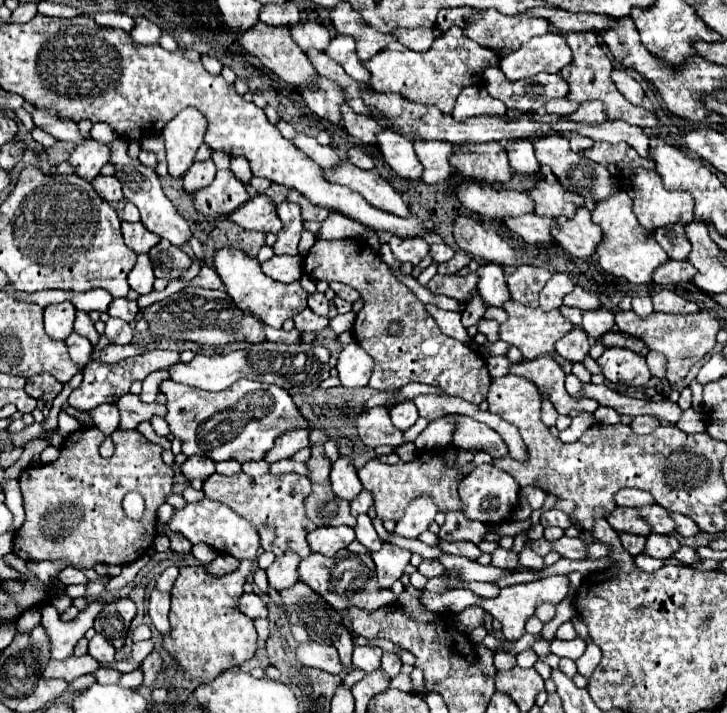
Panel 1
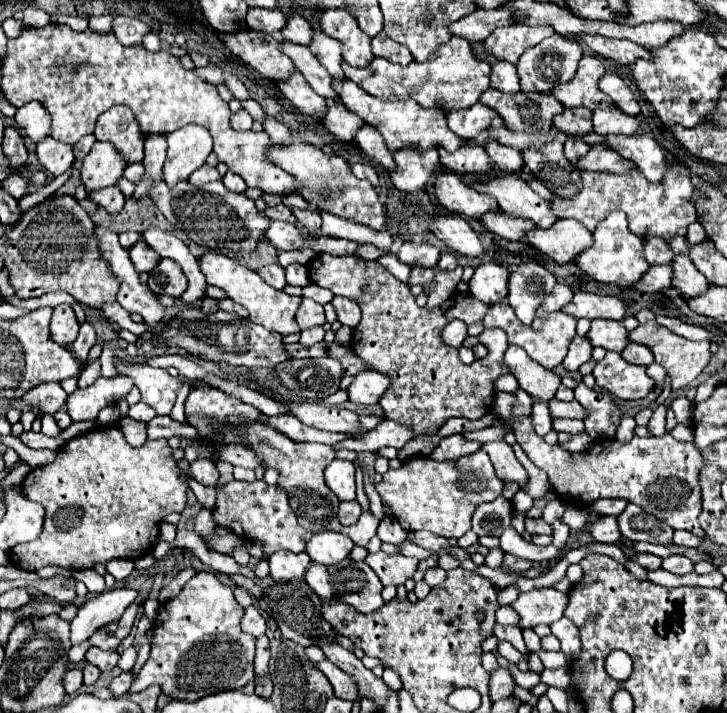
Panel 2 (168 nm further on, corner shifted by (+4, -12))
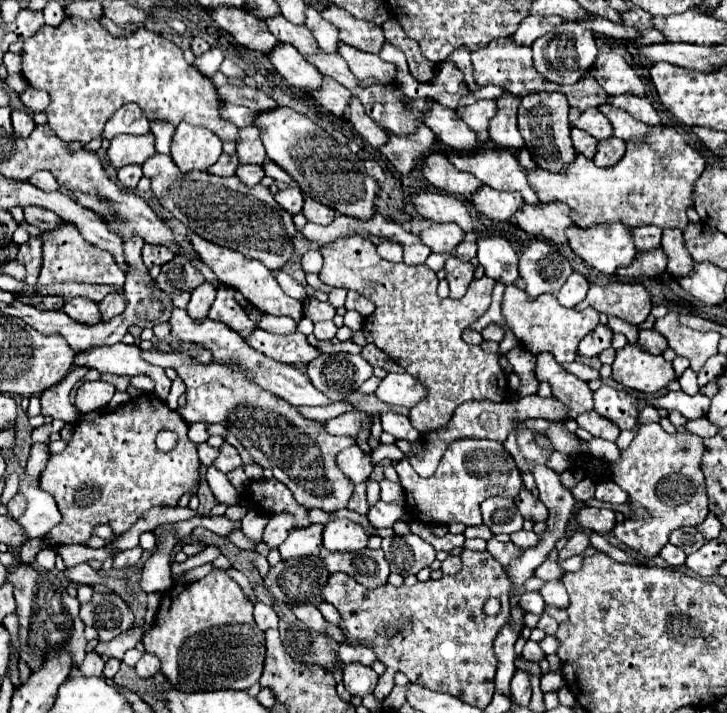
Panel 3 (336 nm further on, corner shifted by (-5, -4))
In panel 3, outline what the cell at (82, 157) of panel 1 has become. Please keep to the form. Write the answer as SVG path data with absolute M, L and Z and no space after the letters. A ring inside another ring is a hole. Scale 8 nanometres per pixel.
M151 132L143 136L121 134L111 140L111 146L107 150L109 162L113 164L115 170L127 164L143 164L153 154L155 154L155 136Z

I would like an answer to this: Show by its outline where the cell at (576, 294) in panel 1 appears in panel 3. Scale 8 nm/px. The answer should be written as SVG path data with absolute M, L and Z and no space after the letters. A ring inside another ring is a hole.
M611 282L607 286L591 286L587 298L575 306L577 310L595 308L607 316L617 316L627 324L643 324L651 312L651 296L641 284Z

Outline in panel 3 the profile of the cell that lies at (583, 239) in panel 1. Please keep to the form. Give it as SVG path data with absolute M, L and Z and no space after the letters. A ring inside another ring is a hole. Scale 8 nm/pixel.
M523 204L517 214L513 216L515 224L543 240L551 240L555 244L567 244L565 228L573 224L573 218L569 216L569 208L565 204Z

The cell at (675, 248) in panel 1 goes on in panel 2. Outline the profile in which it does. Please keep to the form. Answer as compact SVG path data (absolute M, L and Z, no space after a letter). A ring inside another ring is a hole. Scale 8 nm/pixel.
M650 238L644 244L644 252L646 252L646 260L654 266L654 264L672 264L674 260L674 252L668 246L666 240L660 238Z

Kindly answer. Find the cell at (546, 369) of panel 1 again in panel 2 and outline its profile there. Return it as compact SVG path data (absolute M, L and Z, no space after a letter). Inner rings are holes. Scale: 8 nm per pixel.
M558 418L558 420L552 420L552 428L556 432L578 434L578 432L584 430L584 422L582 420L570 420L570 418Z

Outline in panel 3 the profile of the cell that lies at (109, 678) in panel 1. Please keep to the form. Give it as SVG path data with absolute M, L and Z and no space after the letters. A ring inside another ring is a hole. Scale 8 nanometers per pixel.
M143 654L143 658L137 662L135 670L141 678L153 678L161 668L161 662L157 656L151 656L151 654Z

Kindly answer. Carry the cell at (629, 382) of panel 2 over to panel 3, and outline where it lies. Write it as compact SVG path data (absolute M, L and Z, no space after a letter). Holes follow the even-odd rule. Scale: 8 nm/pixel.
M627 344L625 348L617 350L613 362L613 380L639 392L657 392L667 388L671 380L675 380L675 370L671 362L663 356L655 356L645 352L637 344Z

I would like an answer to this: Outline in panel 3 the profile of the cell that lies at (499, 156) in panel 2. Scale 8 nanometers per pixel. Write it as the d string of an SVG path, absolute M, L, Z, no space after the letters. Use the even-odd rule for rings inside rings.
M503 92L503 96L499 96L495 102L497 114L489 124L489 136L493 144L507 150L523 148L523 138L517 130L517 108L521 98L511 92Z

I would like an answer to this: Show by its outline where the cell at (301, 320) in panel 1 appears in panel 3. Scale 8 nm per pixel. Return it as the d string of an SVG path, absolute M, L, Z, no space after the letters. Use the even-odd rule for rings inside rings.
M325 320L325 322L315 322L315 336L317 340L331 340L337 334L337 326L333 324L333 320Z

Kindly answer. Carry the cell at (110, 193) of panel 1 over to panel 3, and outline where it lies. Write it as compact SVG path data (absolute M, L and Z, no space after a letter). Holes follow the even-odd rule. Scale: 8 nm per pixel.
M131 164L131 166L123 166L119 170L119 182L125 186L125 188L135 188L137 182L141 180L141 166L137 164Z

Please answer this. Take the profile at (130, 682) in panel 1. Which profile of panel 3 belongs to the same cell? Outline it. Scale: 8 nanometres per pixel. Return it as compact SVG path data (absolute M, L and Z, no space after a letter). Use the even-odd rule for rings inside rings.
M215 570L205 578L191 584L177 584L163 594L153 628L143 636L145 652L155 654L161 660L161 672L167 676L173 688L181 692L199 690L247 690L261 678L265 660L265 634L253 620L253 604L245 600L239 584L231 580L225 570Z

